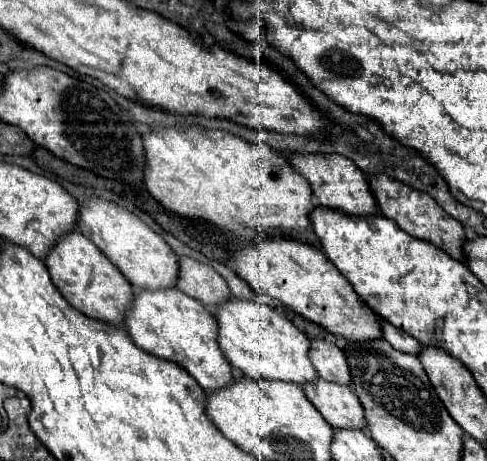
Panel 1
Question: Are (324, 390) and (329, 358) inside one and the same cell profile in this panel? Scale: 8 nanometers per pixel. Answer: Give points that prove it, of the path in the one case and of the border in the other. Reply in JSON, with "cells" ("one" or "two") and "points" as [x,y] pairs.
{"cells":"two","points":[[319,376],[322,377],[322,379],[325,379],[326,381],[340,383],[341,386],[350,385]]}

